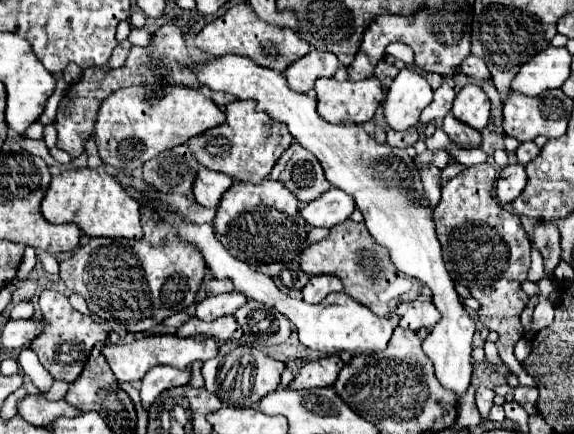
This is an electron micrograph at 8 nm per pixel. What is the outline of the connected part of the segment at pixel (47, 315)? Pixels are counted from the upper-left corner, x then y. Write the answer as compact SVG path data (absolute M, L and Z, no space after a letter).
M45 289L41 291L39 295L39 307L41 307L41 315L43 319L47 321L45 325L45 331L31 341L31 349L39 355L39 361L41 365L55 377L55 379L61 379L61 381L67 381L67 383L73 383L85 363L87 363L87 357L91 353L91 349L101 343L103 339L107 339L107 331L103 329L103 325L99 321L95 321L93 317L89 315L83 315L79 311L75 311L71 305L69 305L69 299L63 297L61 293L53 291L53 289Z

